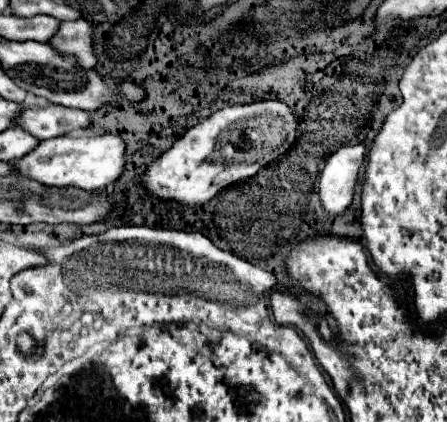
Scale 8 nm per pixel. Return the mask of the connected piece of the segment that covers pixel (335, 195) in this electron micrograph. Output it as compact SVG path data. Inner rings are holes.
M364 143L352 147L340 147L326 163L320 175L320 199L330 215L342 215L352 203L358 173L364 163Z

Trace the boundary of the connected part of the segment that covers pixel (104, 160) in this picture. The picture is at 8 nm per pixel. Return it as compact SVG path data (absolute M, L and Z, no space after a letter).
M96 135L96 137L56 137L42 141L32 153L28 153L24 159L14 161L16 173L28 179L36 179L44 185L76 185L86 191L102 189L110 183L114 183L122 173L126 165L126 143L118 135Z

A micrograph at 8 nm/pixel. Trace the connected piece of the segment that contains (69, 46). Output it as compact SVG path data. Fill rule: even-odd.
M64 21L50 45L64 55L74 55L84 69L98 65L98 57L92 49L92 27L88 21Z

